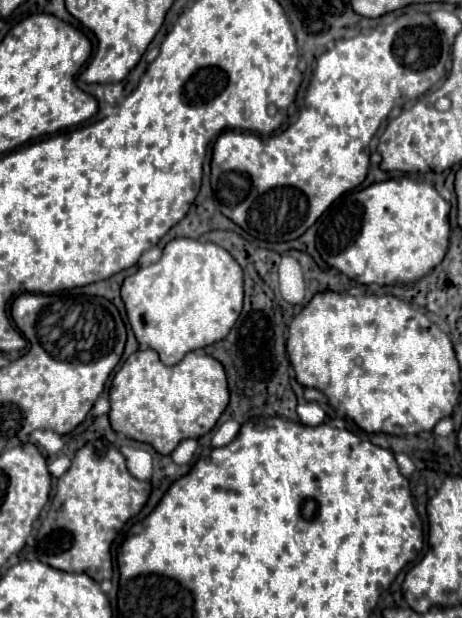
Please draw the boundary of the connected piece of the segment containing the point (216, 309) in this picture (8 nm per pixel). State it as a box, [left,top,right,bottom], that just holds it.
[122,238,242,366]

